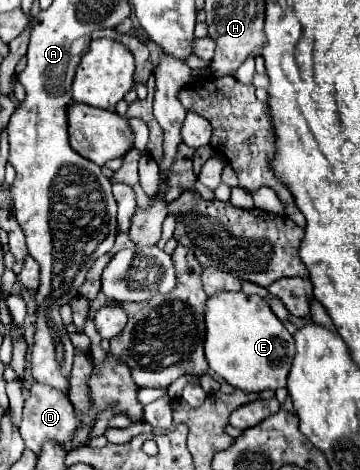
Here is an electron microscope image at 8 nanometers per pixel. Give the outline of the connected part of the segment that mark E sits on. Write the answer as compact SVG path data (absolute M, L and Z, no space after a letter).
M244 292L214 294L206 302L204 322L206 362L228 384L244 392L278 390L286 386L286 376L296 354L296 342L276 314L272 314L264 298L246 296Z

